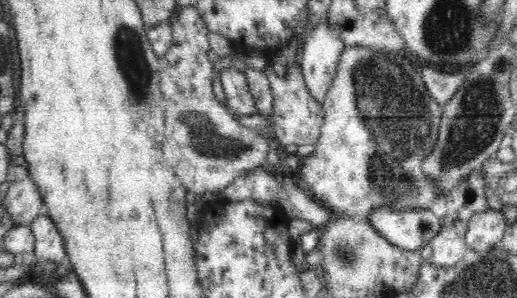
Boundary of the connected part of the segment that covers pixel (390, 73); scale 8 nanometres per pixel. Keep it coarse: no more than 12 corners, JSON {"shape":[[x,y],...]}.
{"shape":[[346,46],[296,170],[342,217],[428,208],[443,109],[404,51]]}

